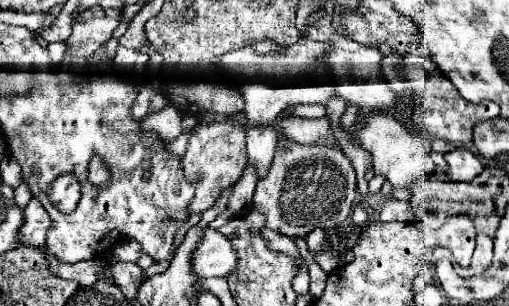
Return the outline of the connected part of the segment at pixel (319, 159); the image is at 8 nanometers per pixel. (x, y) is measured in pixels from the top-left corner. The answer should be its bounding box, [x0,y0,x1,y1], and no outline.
[254,142,356,238]

